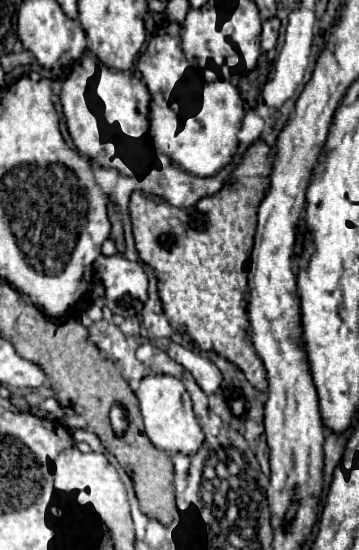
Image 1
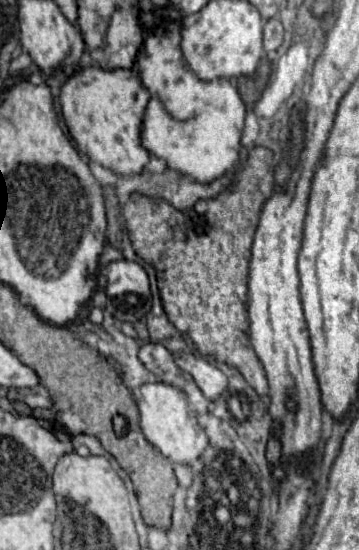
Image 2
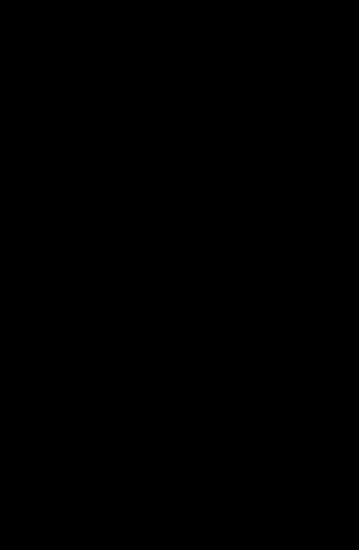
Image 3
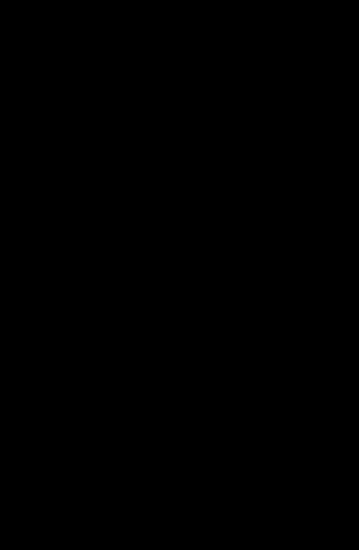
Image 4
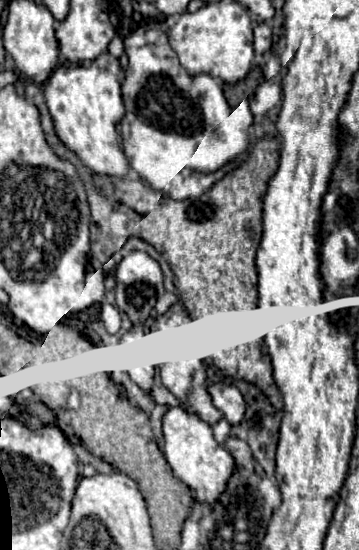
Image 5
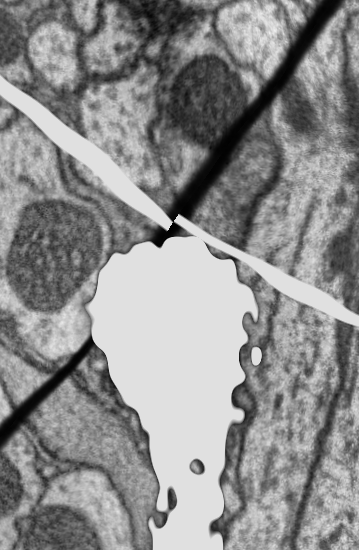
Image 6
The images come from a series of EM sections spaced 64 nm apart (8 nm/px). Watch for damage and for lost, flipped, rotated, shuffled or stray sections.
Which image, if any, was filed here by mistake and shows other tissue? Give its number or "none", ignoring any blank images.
none

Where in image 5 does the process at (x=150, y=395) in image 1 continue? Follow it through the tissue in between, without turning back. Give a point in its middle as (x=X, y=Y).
(x=196, y=457)

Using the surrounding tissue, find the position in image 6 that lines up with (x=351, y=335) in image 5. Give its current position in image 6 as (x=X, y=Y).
(x=330, y=336)

